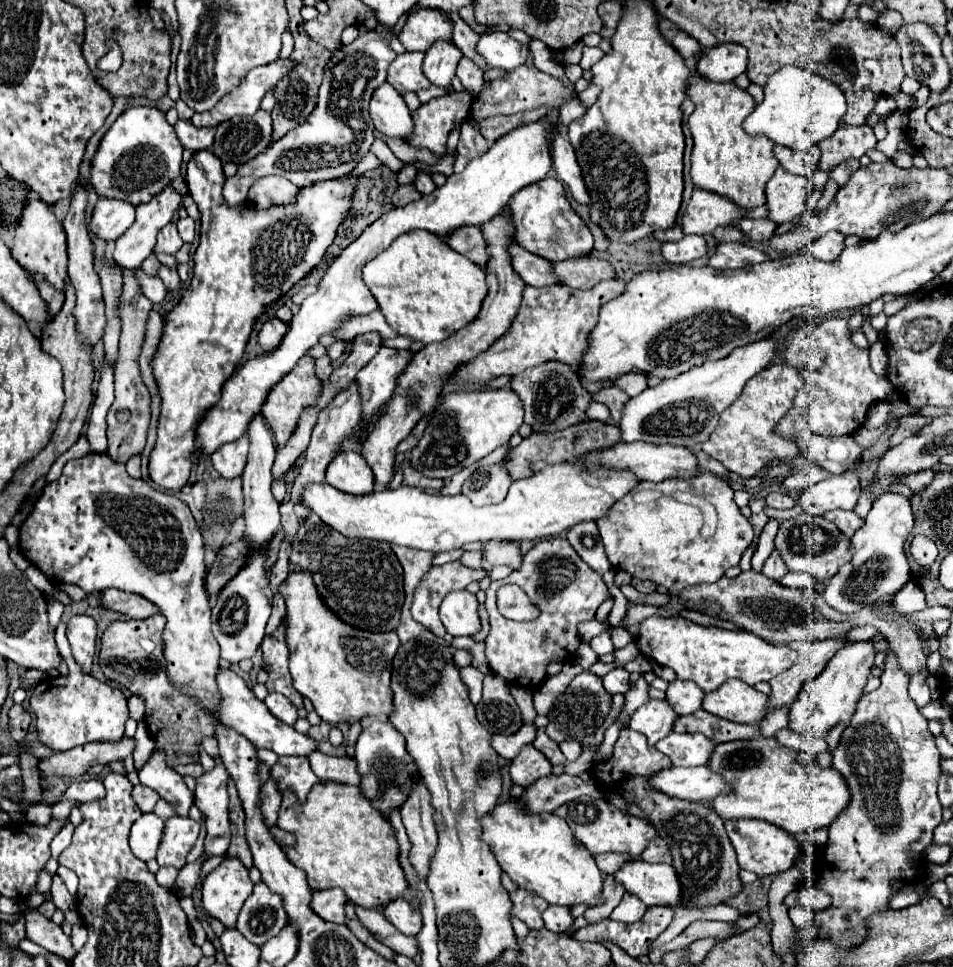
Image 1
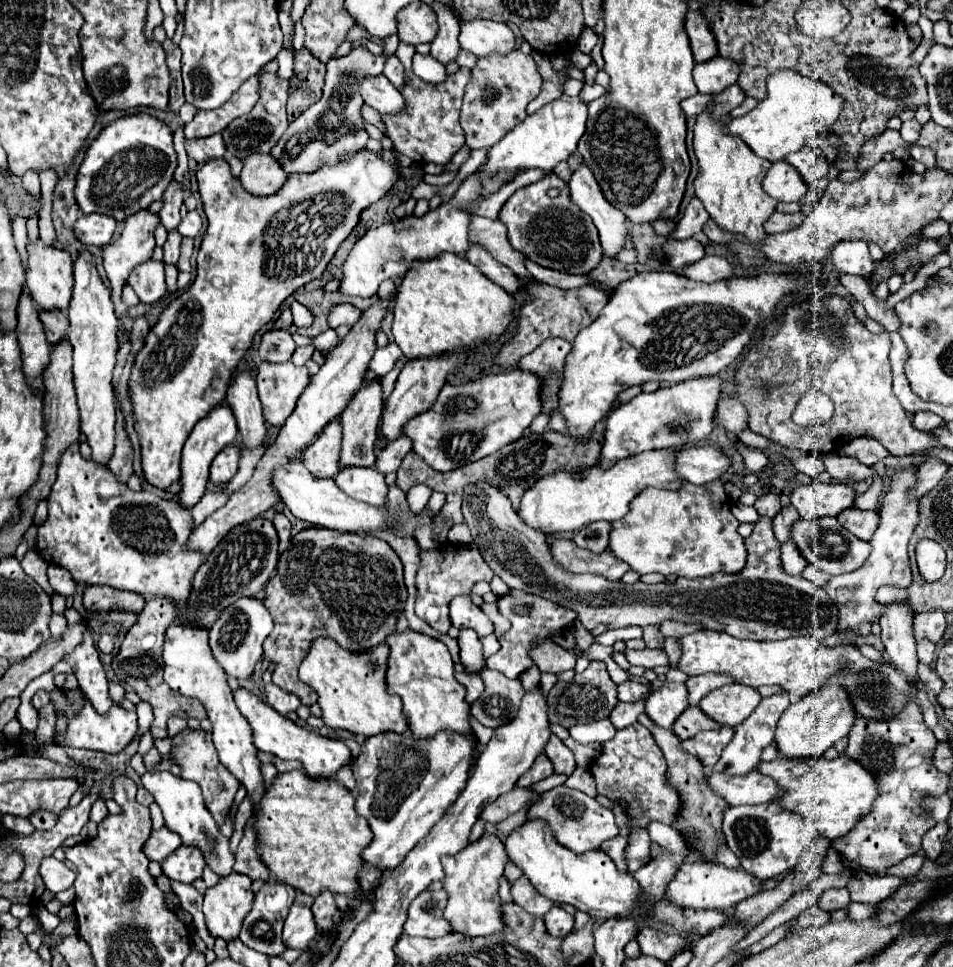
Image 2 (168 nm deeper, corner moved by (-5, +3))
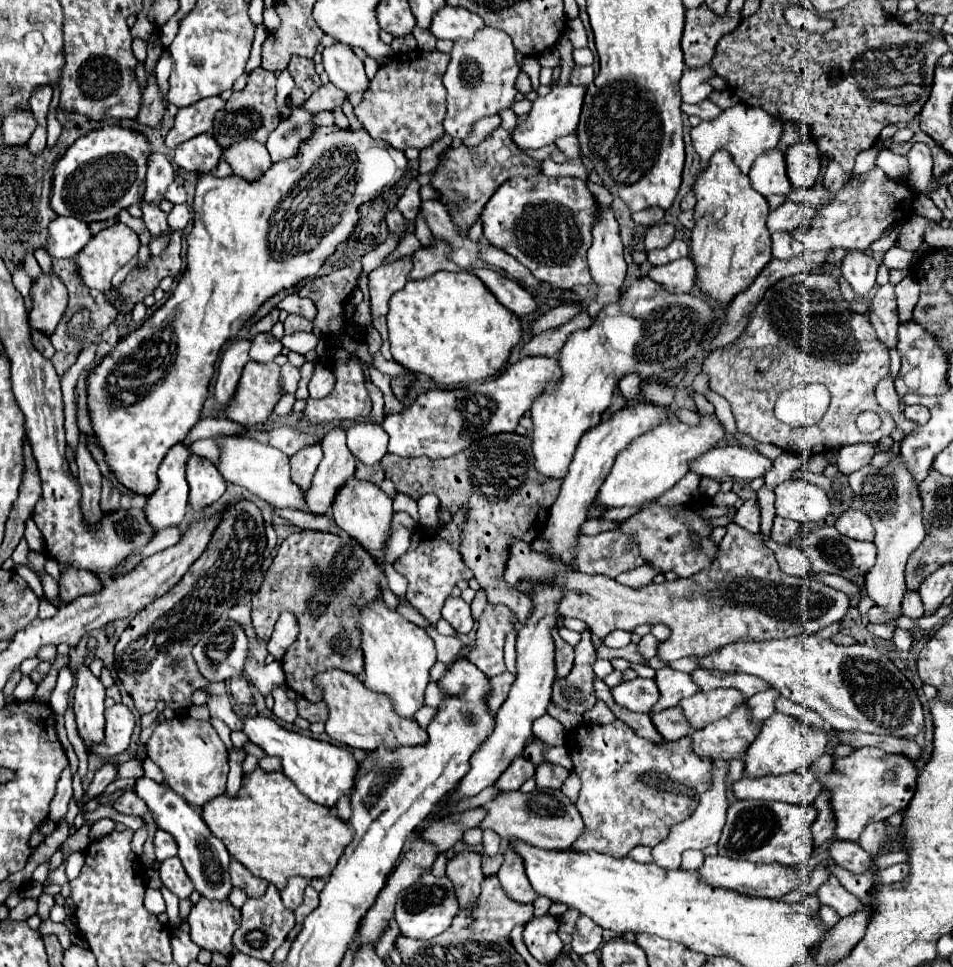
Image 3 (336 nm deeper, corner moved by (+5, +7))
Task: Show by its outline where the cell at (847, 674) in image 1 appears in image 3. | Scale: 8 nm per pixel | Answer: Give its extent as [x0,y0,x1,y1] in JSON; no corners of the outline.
[745,713,827,777]

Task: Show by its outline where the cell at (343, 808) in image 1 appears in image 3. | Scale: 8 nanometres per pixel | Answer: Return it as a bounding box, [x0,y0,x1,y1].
[201,767,353,889]

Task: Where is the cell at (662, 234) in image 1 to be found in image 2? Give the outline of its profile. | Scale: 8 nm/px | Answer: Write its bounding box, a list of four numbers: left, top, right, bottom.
[653,219,675,237]

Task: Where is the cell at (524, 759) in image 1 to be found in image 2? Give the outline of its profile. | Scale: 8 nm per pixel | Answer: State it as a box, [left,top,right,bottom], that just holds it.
[517,753,553,787]

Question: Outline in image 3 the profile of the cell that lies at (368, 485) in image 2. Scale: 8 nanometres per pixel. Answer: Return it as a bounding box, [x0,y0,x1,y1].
[333,477,393,567]

